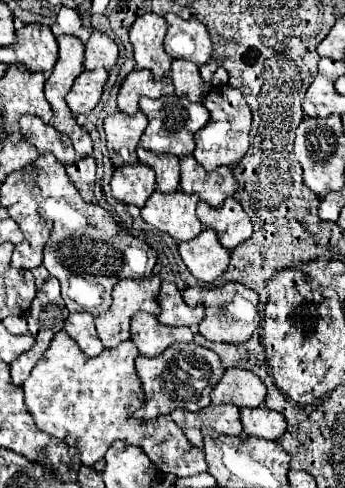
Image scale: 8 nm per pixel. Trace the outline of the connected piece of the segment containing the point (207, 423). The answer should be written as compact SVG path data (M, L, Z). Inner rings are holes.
M209 405L205 409L201 409L201 413L189 415L189 423L179 423L179 425L187 425L181 427L183 433L187 433L187 441L193 447L203 447L203 435L193 435L199 433L201 427L211 427L217 433L223 435L241 435L243 427L241 427L241 419L239 419L239 409L233 405Z

